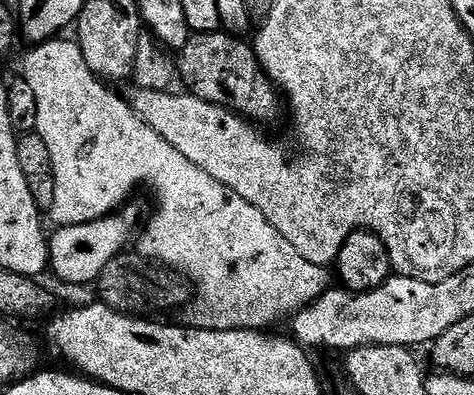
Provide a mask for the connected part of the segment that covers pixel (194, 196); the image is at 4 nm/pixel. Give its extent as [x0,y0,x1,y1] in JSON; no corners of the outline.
[21,40,332,331]

